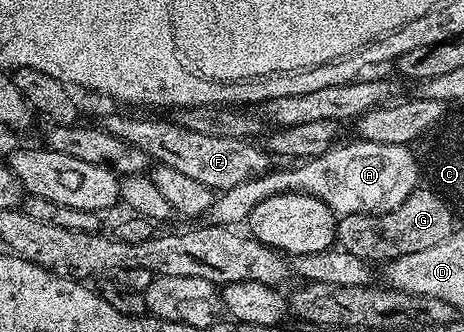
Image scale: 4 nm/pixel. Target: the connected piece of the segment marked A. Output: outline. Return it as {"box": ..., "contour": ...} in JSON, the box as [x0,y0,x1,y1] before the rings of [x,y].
{"box":[204,139,414,228],"contour":[[[355,139],[352,142],[335,145],[324,154],[313,156],[301,161],[298,167],[286,170],[268,170],[259,176],[249,179],[248,182],[240,182],[238,186],[232,186],[228,190],[219,193],[211,203],[204,215],[207,225],[217,227],[234,228],[242,225],[249,219],[250,212],[257,204],[277,193],[304,192],[309,196],[320,198],[337,215],[348,213],[386,213],[396,202],[402,202],[402,196],[408,192],[408,188],[414,182],[414,162],[411,158],[412,150],[407,145],[386,146],[384,143],[372,143],[367,140]]]}

